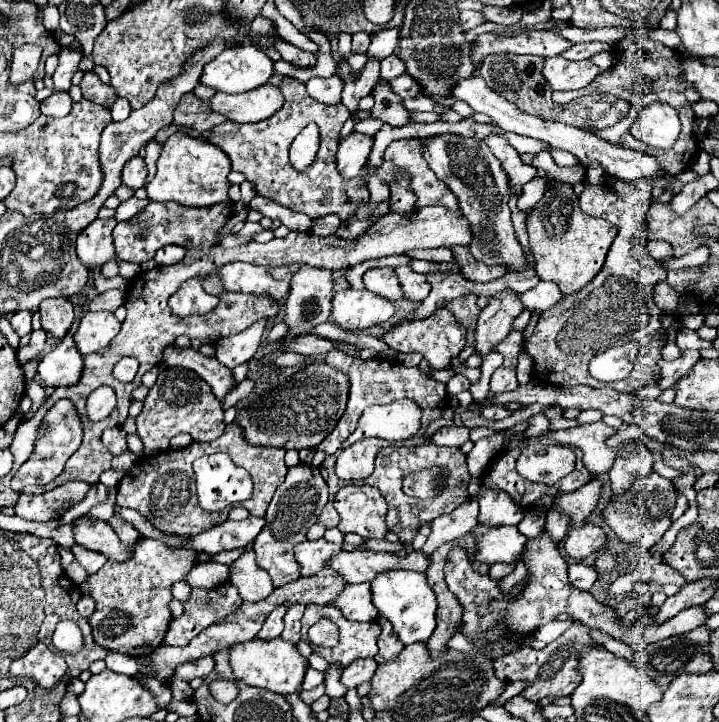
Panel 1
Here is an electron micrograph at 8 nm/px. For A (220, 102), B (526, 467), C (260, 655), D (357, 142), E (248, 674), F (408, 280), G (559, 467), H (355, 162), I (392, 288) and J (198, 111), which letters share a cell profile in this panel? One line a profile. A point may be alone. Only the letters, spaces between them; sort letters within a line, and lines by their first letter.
A
B G
C E
D H
F
I
J

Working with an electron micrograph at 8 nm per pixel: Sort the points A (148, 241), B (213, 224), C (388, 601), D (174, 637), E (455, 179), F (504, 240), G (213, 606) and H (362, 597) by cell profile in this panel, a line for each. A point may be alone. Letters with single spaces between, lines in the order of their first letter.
A B
C
D G
E F
H

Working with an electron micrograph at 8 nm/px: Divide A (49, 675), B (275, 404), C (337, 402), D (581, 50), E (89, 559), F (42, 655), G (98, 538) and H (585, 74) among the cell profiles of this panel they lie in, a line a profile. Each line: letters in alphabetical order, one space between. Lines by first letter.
A F
B C
D
E
G
H

